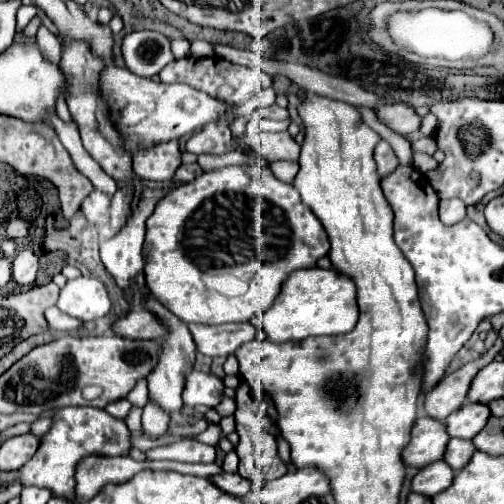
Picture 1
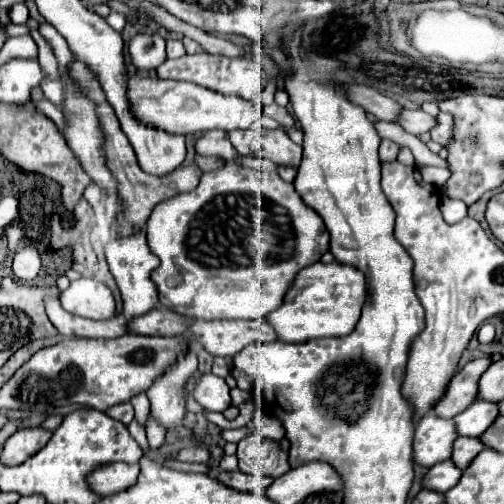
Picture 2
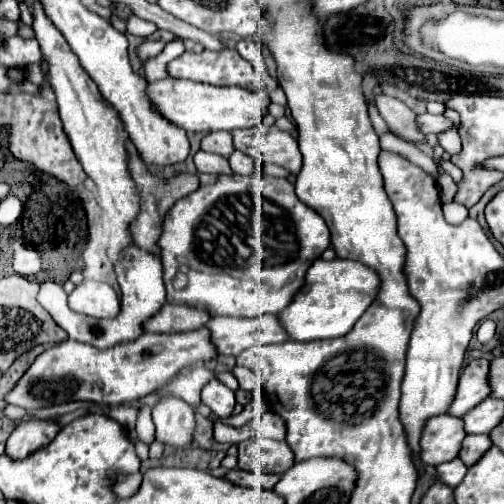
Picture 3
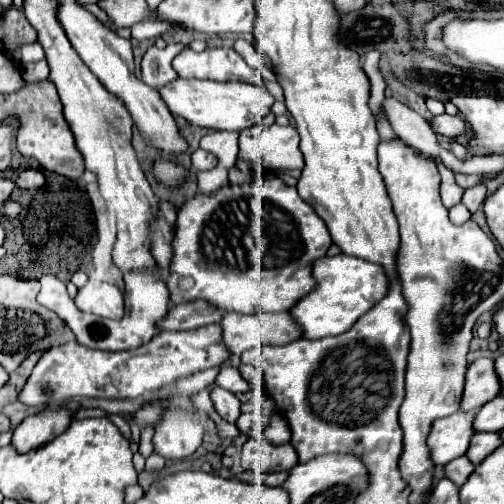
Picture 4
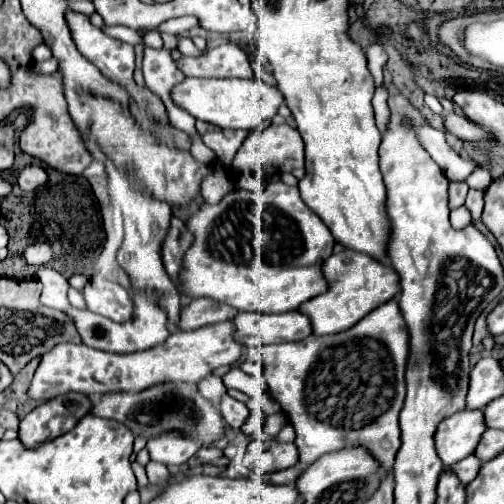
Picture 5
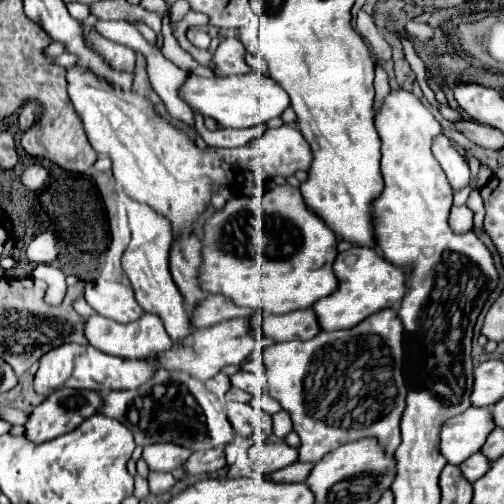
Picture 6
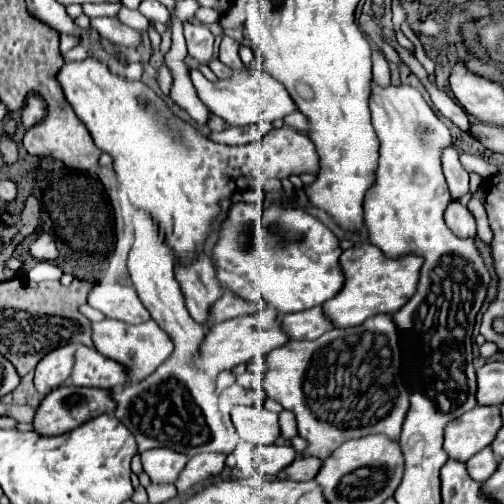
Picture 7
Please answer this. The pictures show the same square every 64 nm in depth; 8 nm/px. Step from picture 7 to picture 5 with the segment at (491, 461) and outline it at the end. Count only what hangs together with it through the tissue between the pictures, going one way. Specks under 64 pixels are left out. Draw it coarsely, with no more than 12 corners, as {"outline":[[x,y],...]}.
{"outline":[[476,456],[450,466],[466,486],[476,478],[480,462]]}

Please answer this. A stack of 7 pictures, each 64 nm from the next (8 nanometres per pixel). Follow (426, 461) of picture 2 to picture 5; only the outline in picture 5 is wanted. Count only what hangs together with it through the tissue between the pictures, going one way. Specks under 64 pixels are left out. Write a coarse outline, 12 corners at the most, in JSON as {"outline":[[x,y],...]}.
{"outline":[[462,410],[436,428],[444,466],[470,456],[486,430],[482,410]]}

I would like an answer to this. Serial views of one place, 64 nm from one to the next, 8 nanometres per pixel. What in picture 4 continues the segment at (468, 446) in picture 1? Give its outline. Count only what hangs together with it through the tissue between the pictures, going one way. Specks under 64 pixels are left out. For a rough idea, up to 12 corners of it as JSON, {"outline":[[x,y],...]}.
{"outline":[[498,432],[472,436],[466,456],[480,464],[502,442]]}

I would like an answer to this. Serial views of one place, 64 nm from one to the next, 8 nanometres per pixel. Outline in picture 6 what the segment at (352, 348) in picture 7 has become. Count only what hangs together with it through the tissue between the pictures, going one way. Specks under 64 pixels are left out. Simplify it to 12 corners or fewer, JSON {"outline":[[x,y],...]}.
{"outline":[[404,326],[264,348],[266,392],[300,462],[374,438],[400,446]]}

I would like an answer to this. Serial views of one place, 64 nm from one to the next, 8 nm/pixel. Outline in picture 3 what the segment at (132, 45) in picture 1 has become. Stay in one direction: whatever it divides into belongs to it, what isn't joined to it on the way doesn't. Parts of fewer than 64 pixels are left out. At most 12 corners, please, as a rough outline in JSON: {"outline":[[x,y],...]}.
{"outline":[[160,40],[140,42],[136,54],[140,62],[156,58],[164,44]]}

